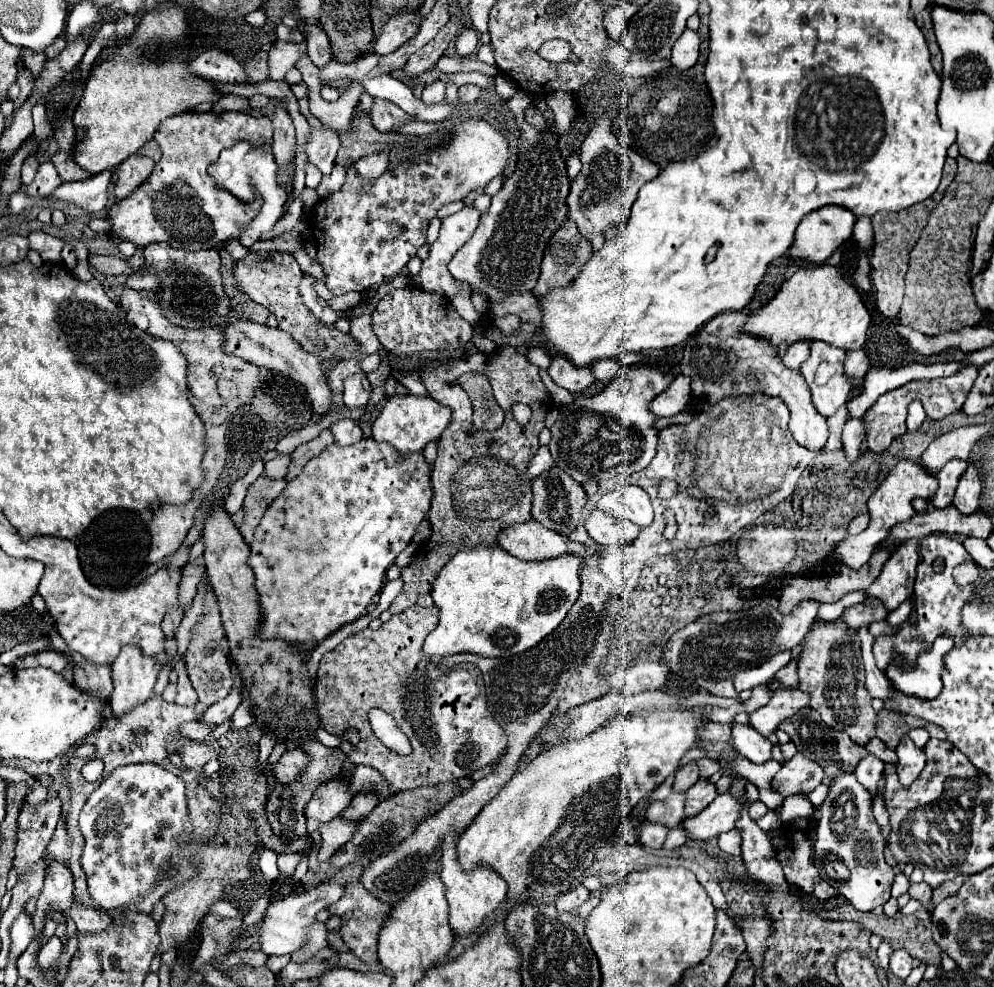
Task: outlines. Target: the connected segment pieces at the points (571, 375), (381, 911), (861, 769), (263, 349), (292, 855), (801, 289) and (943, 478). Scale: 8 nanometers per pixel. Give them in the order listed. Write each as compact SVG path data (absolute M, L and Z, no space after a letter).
M559 355L553 357L551 367L549 367L549 375L559 387L569 389L571 393L583 391L589 385L593 385L593 381L595 381L591 367L575 367L571 361L567 361Z
M353 881L345 887L343 897L335 905L329 907L329 913L337 915L337 917L341 917L345 913L351 913L351 919L345 923L345 927L341 931L341 937L361 961L365 961L369 965L375 965L379 961L377 959L377 933L379 933L379 927L381 927L381 923L383 923L389 909L391 907L387 903L381 903L381 899L377 899L375 895L365 891L365 887L359 881Z
M865 755L865 759L861 759L861 763L855 769L855 775L859 779L861 785L865 785L869 791L877 793L877 783L883 775L883 761L877 759L875 755Z
M245 319L229 321L229 325L223 329L223 351L227 355L241 357L247 363L253 363L253 365L259 365L259 367L267 367L267 369L275 369L275 371L279 371L283 375L289 375L295 381L303 383L307 393L309 393L309 397L311 397L315 413L337 411L333 395L331 395L331 389L327 385L327 377L325 377L321 359L317 355L305 353L303 347L287 331L281 331L279 327L273 329L273 327L267 327L267 325L251 323L251 321L245 321Z
M285 851L285 853L281 853L279 861L277 861L281 875L291 877L295 873L295 867L297 867L299 861L301 861L301 853L297 853L297 851Z
M801 265L793 277L789 277L777 295L753 315L745 331L771 341L779 347L783 341L795 343L801 339L821 339L833 347L853 351L861 349L871 325L871 313L861 301L859 291L845 281L843 273L833 265Z
M951 459L949 463L945 463L945 467L939 471L937 479L939 479L939 489L935 493L935 497L931 499L931 503L937 507L937 509L943 509L943 507L949 507L951 505L951 499L955 495L955 489L957 489L957 481L959 477L963 475L963 471L967 469L967 461L963 459Z

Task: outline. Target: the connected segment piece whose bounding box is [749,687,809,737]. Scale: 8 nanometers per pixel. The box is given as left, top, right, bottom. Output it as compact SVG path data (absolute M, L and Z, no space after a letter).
M795 687L793 691L779 689L771 695L771 701L765 707L761 707L749 715L749 723L761 735L767 737L771 731L777 729L777 725L781 721L785 721L787 717L791 717L805 705L809 705L809 697L799 687Z

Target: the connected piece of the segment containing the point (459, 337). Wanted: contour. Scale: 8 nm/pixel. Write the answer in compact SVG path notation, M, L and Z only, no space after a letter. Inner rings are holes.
M403 287L389 291L371 313L371 323L385 351L401 357L421 351L449 351L459 345L465 345L473 337L471 325L451 307L447 297L421 291L419 287ZM443 311L447 311L445 317Z

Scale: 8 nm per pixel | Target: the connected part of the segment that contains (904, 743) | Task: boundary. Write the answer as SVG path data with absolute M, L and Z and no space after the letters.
M903 737L903 739L899 741L899 745L897 745L895 751L897 751L897 757L899 757L899 761L897 761L899 781L901 781L905 787L909 787L909 785L919 777L919 773L921 773L923 767L925 767L925 761L927 761L925 751L919 749L909 737Z

